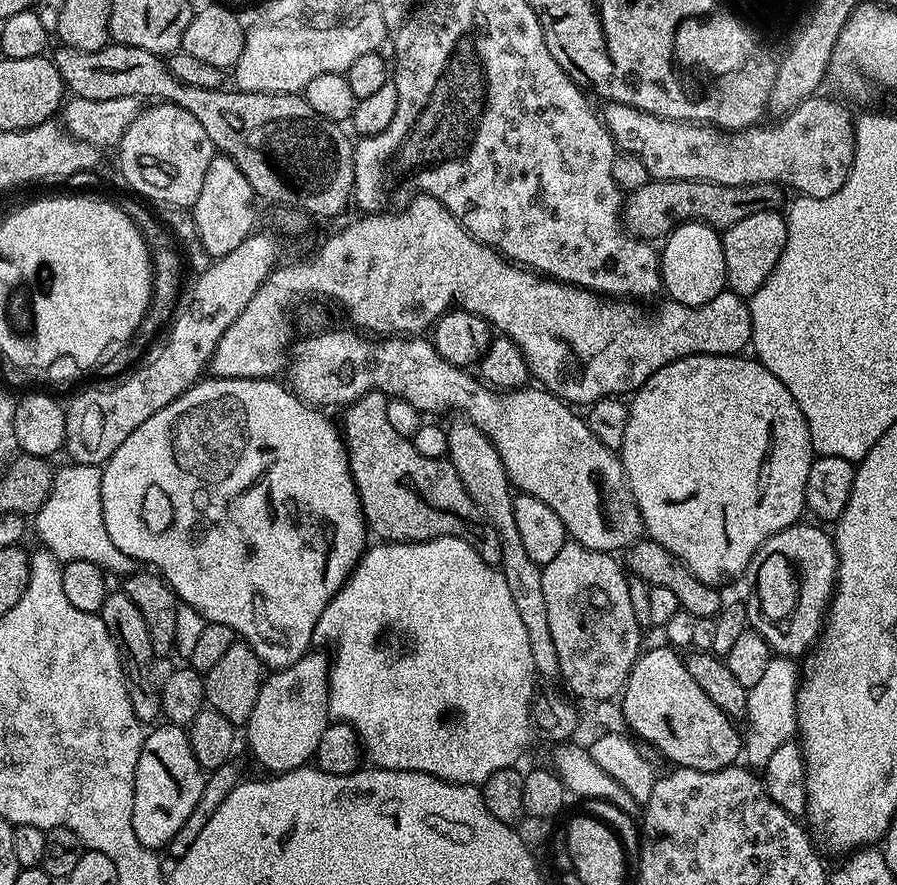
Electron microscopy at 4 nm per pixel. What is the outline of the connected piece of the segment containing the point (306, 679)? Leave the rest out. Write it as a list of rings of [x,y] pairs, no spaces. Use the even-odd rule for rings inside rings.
[[[309,651],[298,662],[275,669],[258,690],[258,702],[246,725],[248,748],[252,756],[265,768],[265,773],[279,774],[303,768],[315,757],[318,742],[328,728],[328,669],[327,651]]]

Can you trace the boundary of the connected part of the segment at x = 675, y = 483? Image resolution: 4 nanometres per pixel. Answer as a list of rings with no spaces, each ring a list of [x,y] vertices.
[[[747,355],[735,356],[687,356],[681,360],[670,362],[662,366],[651,376],[641,388],[635,389],[634,395],[628,404],[628,421],[626,422],[626,438],[622,438],[622,446],[618,449],[620,461],[624,463],[626,478],[630,490],[634,494],[634,502],[638,506],[640,516],[644,520],[644,531],[651,539],[656,540],[670,554],[677,556],[682,563],[702,582],[713,586],[728,584],[745,575],[748,563],[754,554],[774,534],[786,530],[791,524],[805,515],[804,495],[806,494],[806,474],[810,474],[810,466],[814,459],[812,439],[806,418],[794,402],[794,394],[766,370],[759,360]]]

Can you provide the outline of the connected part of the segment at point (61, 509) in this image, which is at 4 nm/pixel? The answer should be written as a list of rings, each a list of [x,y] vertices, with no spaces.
[[[75,462],[69,463],[67,466],[69,468],[64,468],[61,472],[59,469],[53,475],[50,498],[46,498],[46,502],[42,502],[42,506],[36,511],[34,517],[34,532],[36,528],[41,542],[44,543],[41,545],[61,562],[69,560],[94,562],[99,568],[104,569],[105,573],[117,572],[117,577],[120,578],[135,573],[138,568],[137,561],[133,560],[131,556],[122,554],[122,550],[118,550],[118,546],[114,546],[114,542],[110,542],[110,534],[106,534],[106,522],[102,522],[101,469],[95,464],[77,464]]]

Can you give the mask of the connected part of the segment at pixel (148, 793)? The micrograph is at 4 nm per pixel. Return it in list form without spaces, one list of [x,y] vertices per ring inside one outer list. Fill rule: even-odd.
[[[167,722],[156,727],[145,735],[142,754],[138,754],[134,778],[134,834],[142,846],[164,850],[174,834],[182,830],[182,822],[190,818],[190,810],[198,806],[206,772],[194,758],[188,733],[183,727]],[[160,726],[161,728],[156,728]]]

